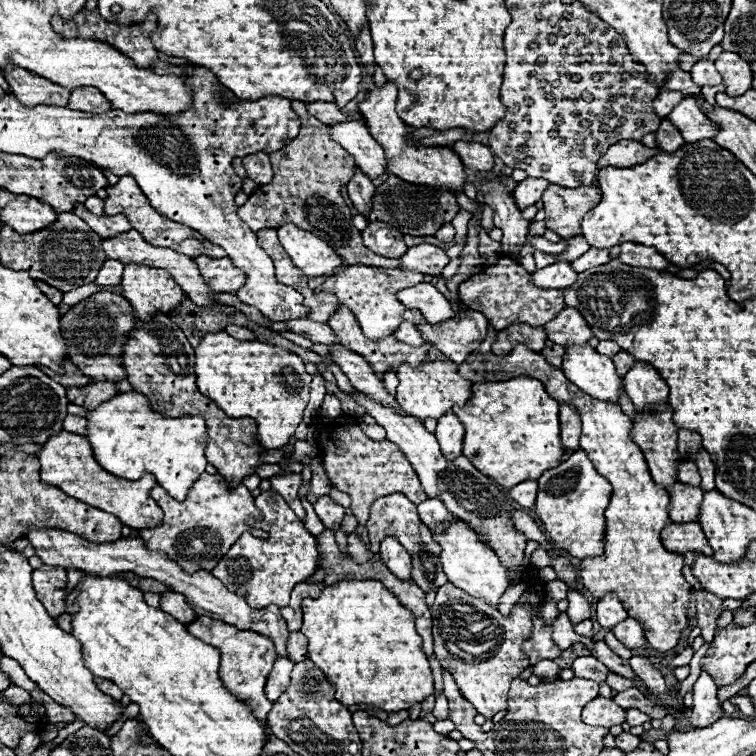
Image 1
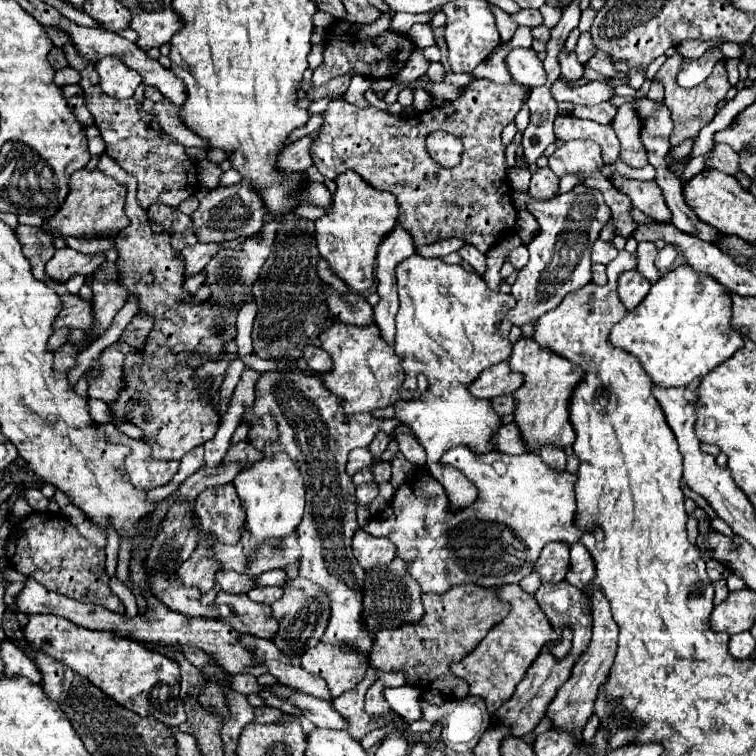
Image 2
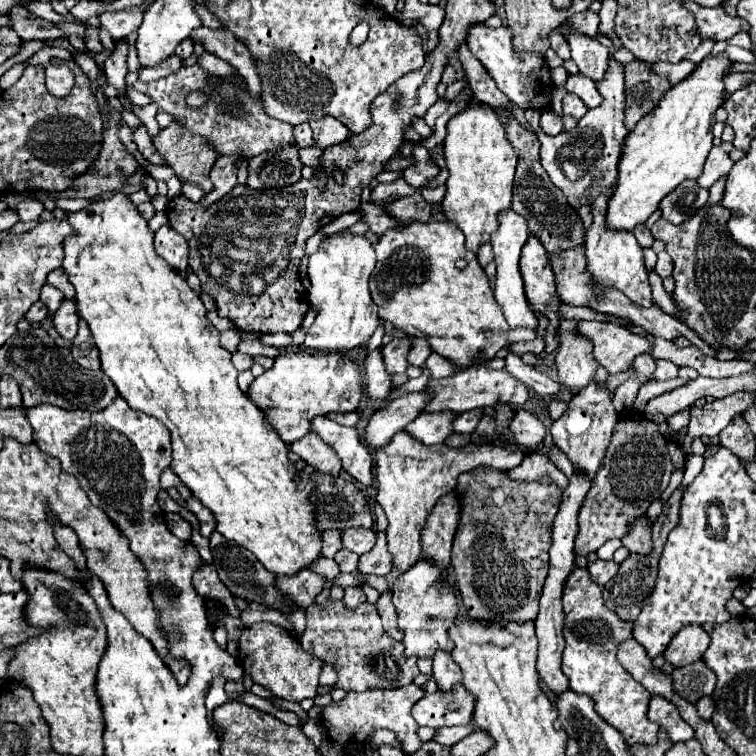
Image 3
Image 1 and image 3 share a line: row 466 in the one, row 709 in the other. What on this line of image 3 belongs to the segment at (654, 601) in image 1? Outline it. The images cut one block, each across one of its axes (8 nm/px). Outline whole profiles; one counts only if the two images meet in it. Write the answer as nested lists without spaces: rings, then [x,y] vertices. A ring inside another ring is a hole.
[[[576,568],[566,580],[564,596],[564,638],[566,648],[562,656],[562,672],[570,680],[570,688],[578,694],[592,696],[596,712],[612,724],[628,744],[656,744],[658,726],[646,716],[652,694],[642,688],[616,660],[616,648],[632,638],[632,622],[620,620],[602,602],[602,586],[596,584],[586,568]]]

